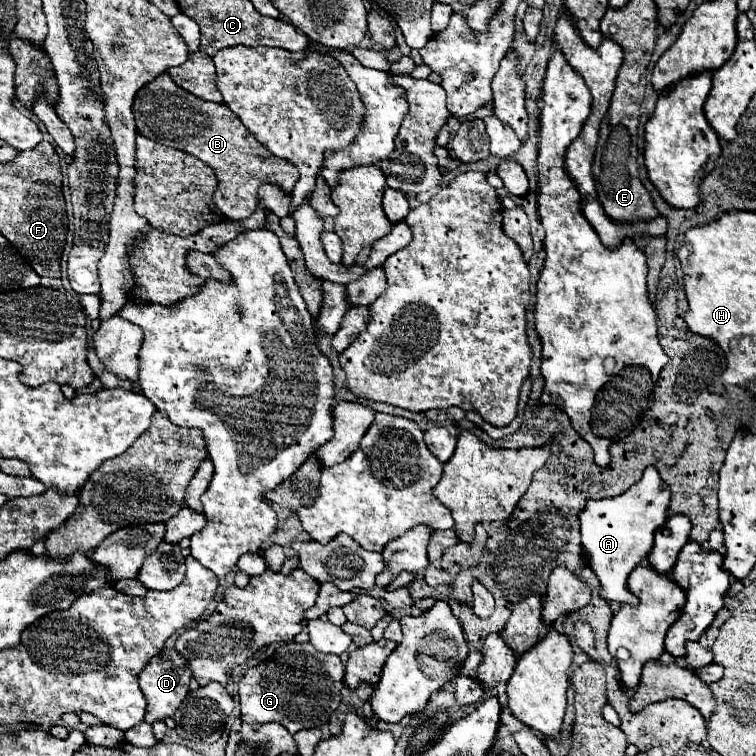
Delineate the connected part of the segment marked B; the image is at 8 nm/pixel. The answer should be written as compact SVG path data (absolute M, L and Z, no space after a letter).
M167 72L143 86L133 104L137 130L141 136L161 142L169 148L193 154L219 176L215 204L229 220L243 220L257 208L257 190L261 184L275 184L291 194L299 178L297 168L265 150L261 142L243 126L243 122L225 104L201 100L179 88Z

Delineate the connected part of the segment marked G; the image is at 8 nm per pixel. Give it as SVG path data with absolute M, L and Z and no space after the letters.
M281 644L267 660L247 670L239 682L241 720L249 724L279 722L291 734L329 722L341 704L343 664L335 654L323 654L313 644Z

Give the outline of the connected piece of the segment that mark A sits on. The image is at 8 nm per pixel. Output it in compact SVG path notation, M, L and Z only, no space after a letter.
M649 466L643 472L643 478L633 484L627 492L603 498L589 500L585 510L579 514L581 520L581 548L589 562L589 568L597 574L601 584L601 598L605 602L629 604L637 606L639 598L635 598L627 590L627 578L637 568L637 564L651 552L653 534L665 524L669 518L669 498L671 492L667 484L659 478L659 472Z

